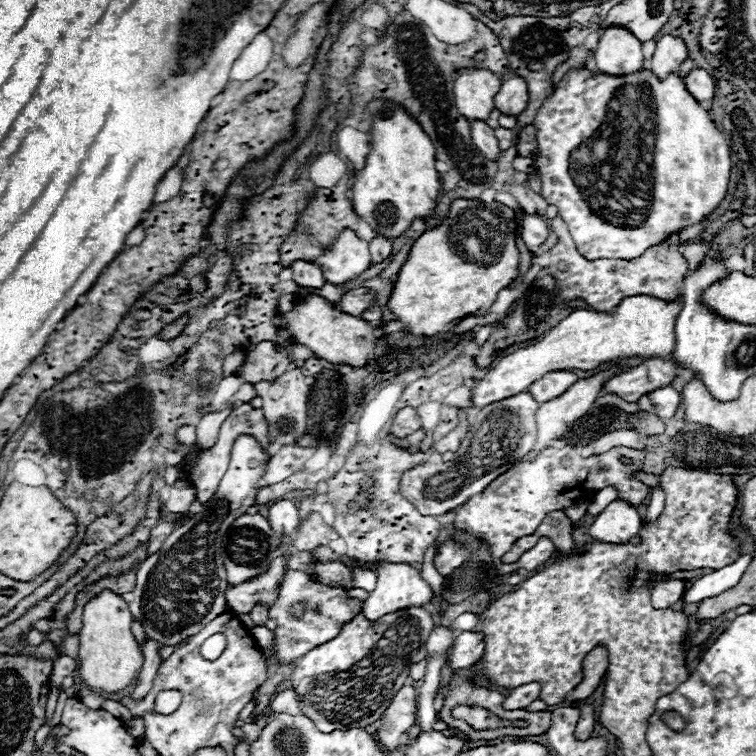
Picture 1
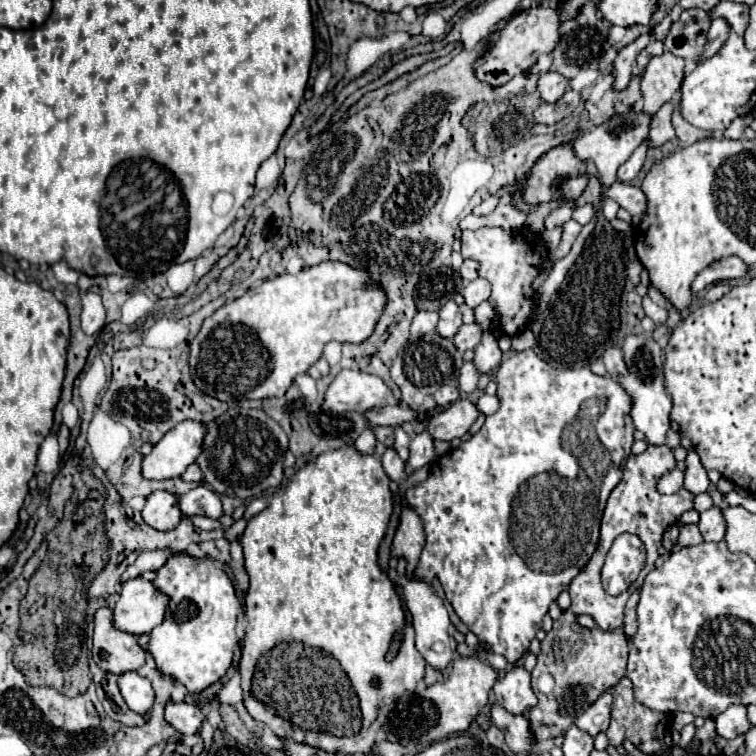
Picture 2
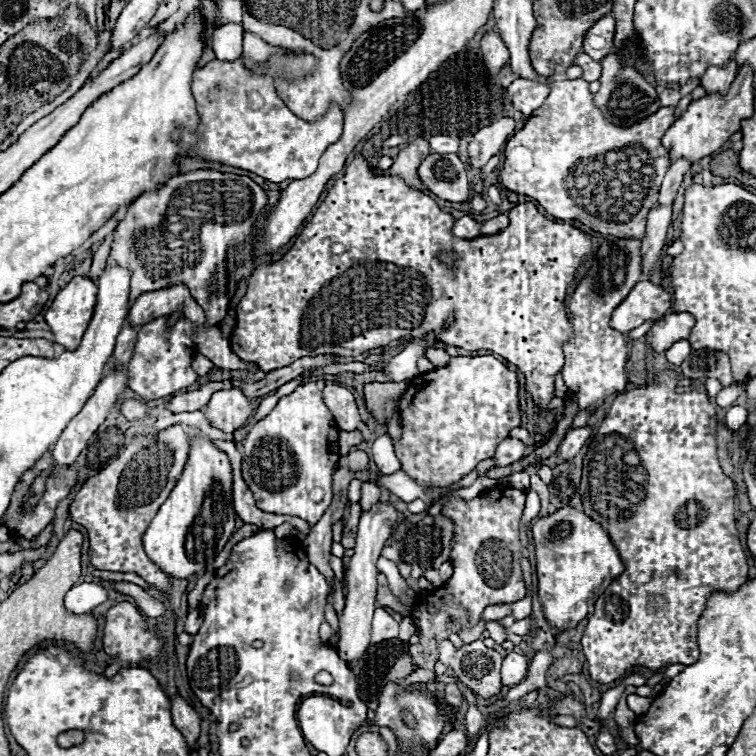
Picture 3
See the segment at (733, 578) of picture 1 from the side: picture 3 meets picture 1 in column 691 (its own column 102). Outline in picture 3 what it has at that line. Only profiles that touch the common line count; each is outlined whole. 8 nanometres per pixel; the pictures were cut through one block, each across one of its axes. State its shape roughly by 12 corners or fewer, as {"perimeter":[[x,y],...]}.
{"perimeter":[[94,582],[72,586],[64,608],[88,614],[106,602],[108,590]]}

